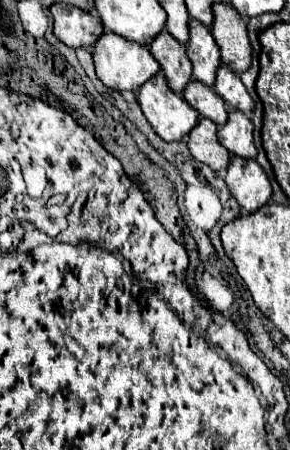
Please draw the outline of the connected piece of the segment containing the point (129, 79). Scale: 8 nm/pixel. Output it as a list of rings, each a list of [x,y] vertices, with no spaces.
[[[103,33],[93,47],[95,47],[95,51],[93,51],[95,73],[101,79],[101,83],[105,87],[109,87],[109,89],[137,93],[139,87],[159,71],[159,63],[149,53],[149,47],[127,41],[127,39],[119,37],[119,35],[115,35],[115,33]]]

